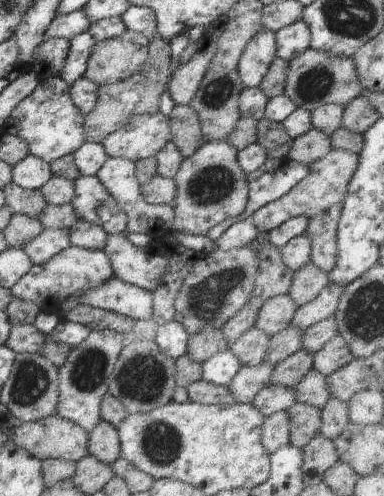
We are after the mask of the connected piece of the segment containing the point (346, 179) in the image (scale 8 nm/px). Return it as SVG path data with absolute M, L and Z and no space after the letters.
M332 149L327 156L309 165L309 172L301 182L278 200L259 208L251 217L250 222L260 232L270 232L284 224L289 218L305 216L308 220L317 216L317 212L323 212L335 204L342 204L347 196L347 190L351 178L357 172L359 166L358 155L349 150Z

